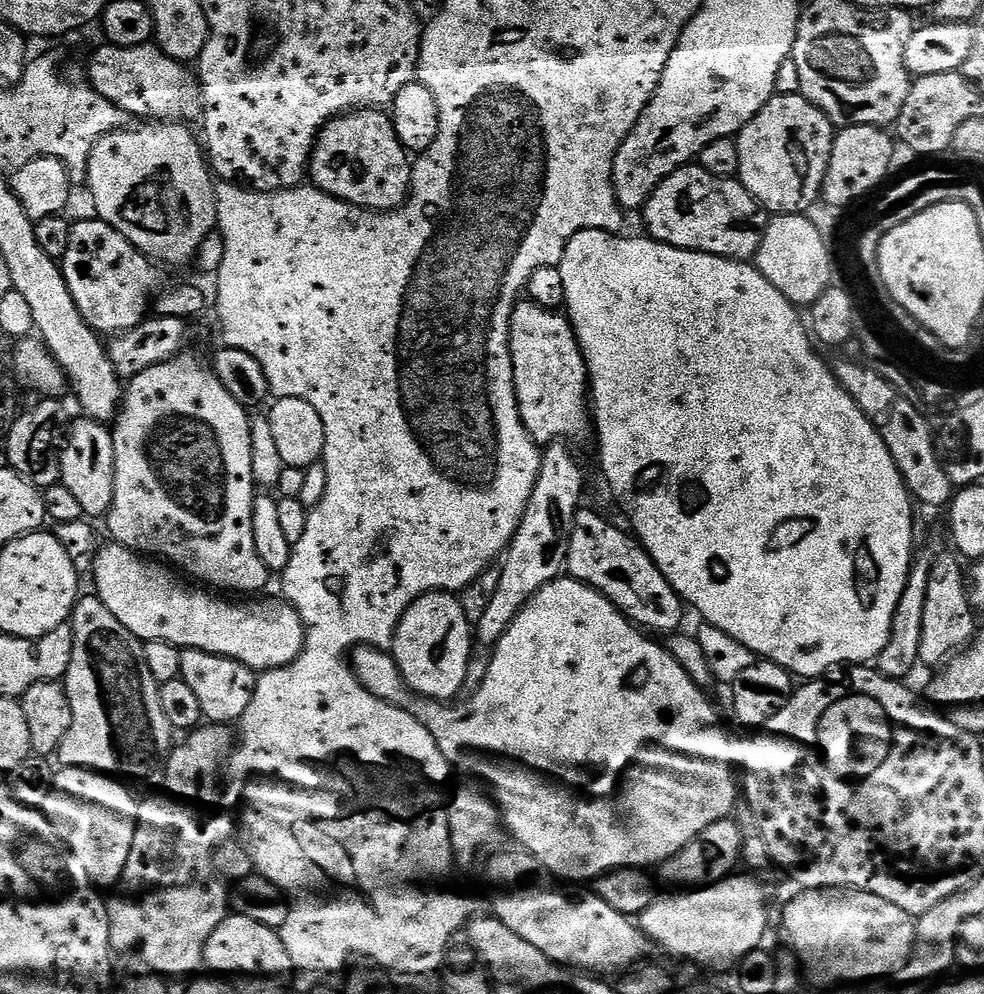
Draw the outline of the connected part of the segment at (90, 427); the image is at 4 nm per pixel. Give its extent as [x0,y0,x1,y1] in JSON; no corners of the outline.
[60,418,114,517]

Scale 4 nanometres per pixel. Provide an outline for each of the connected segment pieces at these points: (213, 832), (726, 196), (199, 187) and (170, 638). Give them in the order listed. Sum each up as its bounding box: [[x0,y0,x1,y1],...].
[[107,724,254,978],[642,162,766,261],[86,118,217,265],[90,542,304,674]]

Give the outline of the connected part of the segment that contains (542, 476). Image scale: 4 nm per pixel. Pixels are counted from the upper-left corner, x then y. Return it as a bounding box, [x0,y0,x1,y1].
[474,442,584,646]

